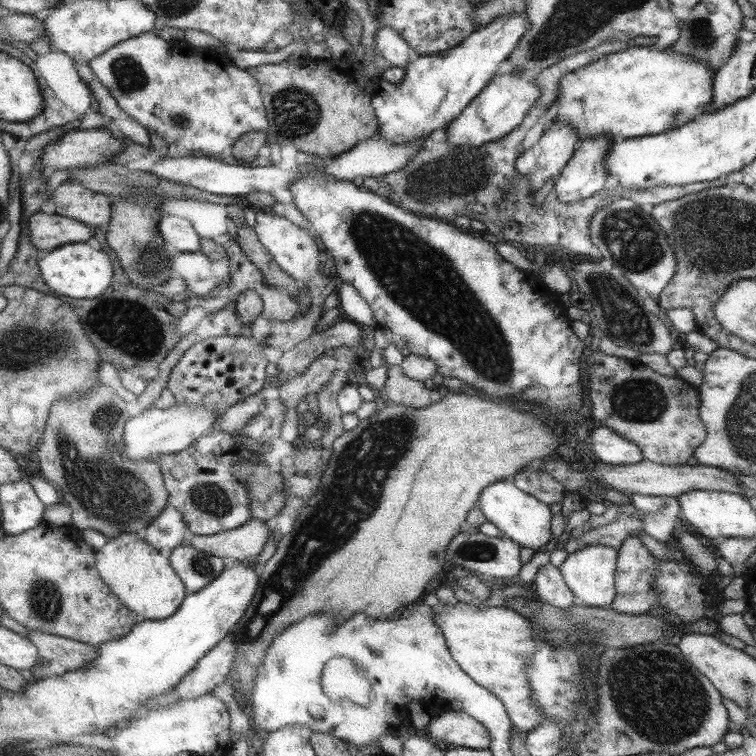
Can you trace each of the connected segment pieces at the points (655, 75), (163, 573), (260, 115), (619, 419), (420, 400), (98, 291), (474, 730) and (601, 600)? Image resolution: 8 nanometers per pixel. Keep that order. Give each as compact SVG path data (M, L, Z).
M638 45L626 50L604 55L584 68L568 72L558 84L558 110L552 122L568 123L577 132L579 141L595 136L607 136L611 140L637 139L642 136L660 135L684 126L702 115L712 101L712 84L715 72L708 63L694 61L692 57L678 54L672 47L656 49L654 45Z
M122 532L120 536L108 539L97 552L96 568L104 583L142 621L166 620L181 608L186 596L183 580L178 578L172 565L168 564L168 558L162 558L152 544L142 542L142 538L136 540L134 532Z
M150 31L135 36L132 39L124 40L123 43L115 44L110 51L106 51L103 55L92 59L89 62L89 66L92 68L94 74L100 79L100 82L108 88L108 92L112 94L114 100L118 102L119 106L128 116L136 119L140 124L144 125L144 128L147 128L148 131L152 130L152 132L164 139L169 145L176 144L179 149L185 153L196 153L197 155L204 157L218 158L224 148L234 146L234 144L236 144L242 136L246 135L247 132L252 130L258 132L258 130L260 130L260 132L264 132L264 134L270 136L267 109L264 108L262 88L260 88L259 81L256 80L247 69L238 68L237 66L234 66L232 62L230 62L230 70L228 70L226 64L224 64L222 54L218 54L218 50L214 52L214 56L206 54L206 51L194 52L194 50L190 50L190 52L188 52L186 42L178 42L178 44L176 44L176 42L166 42L165 39L162 40L162 38L158 38L158 35Z
M596 352L588 356L588 393L592 402L592 418L616 431L620 436L634 441L644 454L644 459L668 466L686 465L694 450L706 440L706 427L701 420L701 394L699 388L685 382L678 375L661 376L638 360L626 360Z
M392 365L387 373L388 379L382 388L382 396L392 403L411 408L427 408L431 406L432 394L423 382L407 378L401 366Z
M76 242L76 244L64 244L56 250L48 253L37 262L41 278L56 292L70 298L96 298L102 296L104 290L112 284L112 260L102 250L90 248L87 242Z
M451 710L432 715L426 728L426 735L432 736L443 746L464 746L474 750L486 750L491 746L488 729L466 711Z
M590 544L572 552L559 566L566 585L576 598L576 604L592 608L607 608L616 598L616 562L619 551L608 545Z

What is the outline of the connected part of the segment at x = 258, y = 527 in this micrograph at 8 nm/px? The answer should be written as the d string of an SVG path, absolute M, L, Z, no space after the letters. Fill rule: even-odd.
M252 518L242 527L231 531L208 536L195 535L188 546L221 559L254 560L262 552L264 545L272 540L272 532L266 521Z

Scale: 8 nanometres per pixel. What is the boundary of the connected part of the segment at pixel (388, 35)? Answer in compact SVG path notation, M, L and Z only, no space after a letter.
M382 26L374 34L374 46L380 56L389 63L389 67L400 67L406 70L410 60L409 44L399 32L392 30L390 26Z

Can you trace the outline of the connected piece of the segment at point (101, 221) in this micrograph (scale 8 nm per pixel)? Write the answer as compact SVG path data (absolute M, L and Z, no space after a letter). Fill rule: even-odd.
M64 182L58 186L50 199L54 201L54 212L60 216L82 221L94 228L107 226L110 220L110 198L106 194L94 194L80 182Z

